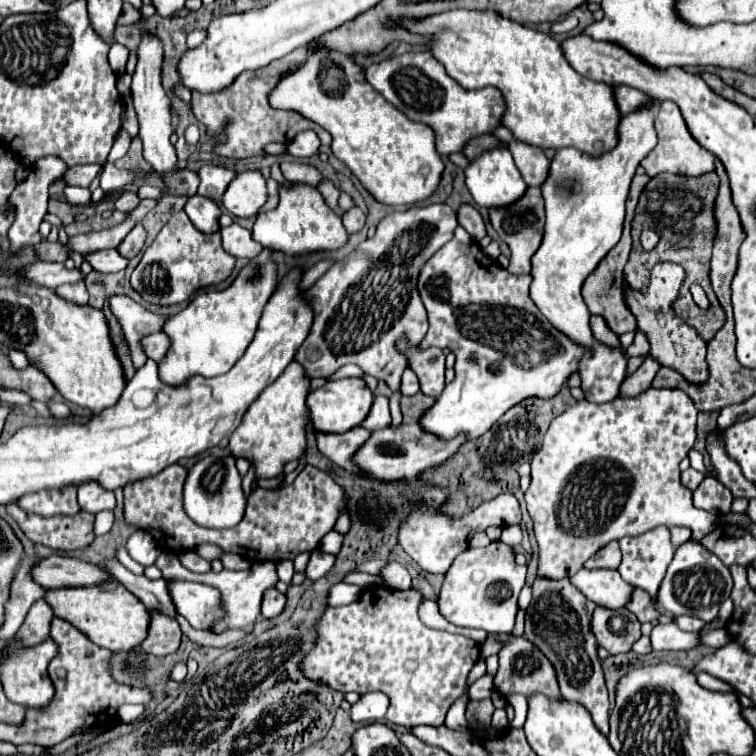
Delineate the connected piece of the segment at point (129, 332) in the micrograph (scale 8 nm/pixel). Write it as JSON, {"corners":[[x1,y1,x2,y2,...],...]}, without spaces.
{"corners":[[122,294,110,298,110,308,116,314,118,322,122,324,122,328,124,328,124,334,126,334,128,344,130,344,130,350,132,350,134,366,140,368,146,362,146,354,142,352,144,350,142,340,148,334,160,332,162,326,168,322,168,316,150,312,142,304,134,302,132,298,122,296]]}

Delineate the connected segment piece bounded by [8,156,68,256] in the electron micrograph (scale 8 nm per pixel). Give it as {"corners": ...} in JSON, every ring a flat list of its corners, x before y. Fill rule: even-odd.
{"corners":[[42,156,37,161,36,166,30,170,28,174,28,168,24,168,22,164,16,168,16,182,22,182,14,188,14,192,10,194,8,202,16,208,16,216,14,216,14,222,8,230,8,240,10,240,10,256,16,256,24,246,36,246,42,242,42,236,38,232,38,226,46,214,46,204,48,204,48,186,52,180,64,176,66,172,66,164,58,158,58,156]]}

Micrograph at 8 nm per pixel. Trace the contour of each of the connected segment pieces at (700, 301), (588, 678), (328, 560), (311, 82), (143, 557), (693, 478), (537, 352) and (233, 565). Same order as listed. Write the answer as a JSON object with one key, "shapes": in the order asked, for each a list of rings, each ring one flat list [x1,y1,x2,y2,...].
{"shapes":[[[693,284,690,287,690,292,696,304,702,309,707,309,710,305,708,297,703,288,698,284]],[[538,576,532,590,534,596,526,612,526,638,536,644,554,664,562,696,568,702,584,706,590,712,596,728,608,736,608,690,604,684,600,658,596,654,598,644,590,632,590,616,596,604,590,602,578,588,574,588,570,578,552,580]],[[314,550,312,556,310,556,310,562,306,566,306,576,310,580,320,580,330,572,334,562,336,562,334,554,328,554,328,552,322,552,322,550]],[[318,48,318,52,314,52,314,56,306,60,306,64,298,66,292,74,280,80,280,84,270,94,270,104,282,110,296,110,302,116,326,128,332,134,334,156,340,158,352,170,352,174,360,180,360,184,380,204,412,206,428,200,438,190,444,172,444,162,436,152,432,128,422,122,408,120,398,108,386,102,382,94,374,92,374,88,366,82,362,70,354,64,352,58,342,56,340,52,322,52,322,48]],[[132,532,132,536,126,542,126,550,142,566,152,566,160,554,158,544,148,532]],[[688,468,688,470,684,470,682,472,682,484,686,486,686,488,692,488,692,490,696,490,698,488,698,484,704,480,704,476,700,474,700,472,696,472,694,468]],[[458,226,456,232,454,232,454,238,452,238,450,242,446,242,446,244,424,264,424,268,422,268,422,272,420,272,420,278,418,278,418,290,420,290,422,302,424,302,426,310,428,310,430,328,428,328,428,334,424,336,424,340,420,342,420,346,448,346,456,357,454,380,446,384,442,394,440,394,438,400,434,402,434,406,430,406,430,408,420,416,420,420,418,420,418,424,420,424,420,428,422,428,424,432,434,434,434,436,444,438,444,440,452,440,452,438,462,436,462,434,464,434,468,440,474,440,474,438,482,436,484,432,488,432,488,430,498,422,498,418,500,418,508,408,512,408,514,404,518,404,520,400,524,400,524,398,528,398,528,396,540,396,540,398,552,398,552,396,556,396,556,394,560,392,560,388,566,384,566,378,568,378,572,372,578,370,578,360,582,358,584,348,578,348,578,344,574,344,572,340,566,340,566,336,562,336,562,334,542,316,542,312,540,312,540,310,536,308,536,304,530,300,530,294,528,294,530,284,532,284,532,276,530,276,530,274,526,274,526,276,514,276,514,274,510,274,508,270,500,268,500,264,498,264,496,260,492,260,490,256,486,256,486,254,482,252,482,248,478,246,478,242,472,240,470,234,468,234,462,226]],[[224,554,221,561,223,567,228,570,246,570,251,566,250,560,239,554]]]}

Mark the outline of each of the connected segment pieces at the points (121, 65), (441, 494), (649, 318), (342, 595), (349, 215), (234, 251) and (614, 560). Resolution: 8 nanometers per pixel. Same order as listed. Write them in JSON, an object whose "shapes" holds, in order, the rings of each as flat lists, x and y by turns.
{"shapes":[[[112,44,110,48,110,54,108,54,108,60,110,60,110,66,114,68,116,74,124,72,126,68,126,60,128,60,128,48,124,44]],[[426,488,424,496,426,496,424,508,418,510,418,512,414,512,410,516,410,520,406,524,402,524,398,540,400,540,402,548,406,550,406,554,424,572,430,572,430,574,446,574,446,570,450,568,450,564,454,562,454,558,468,548,468,542,470,542,470,538,476,532,482,532,488,526,500,526,500,528,504,528,504,526,520,524,520,520,522,520,520,504,518,504,518,500,516,500,514,494,500,494,494,500,480,504,474,512,470,512,470,514,466,514,462,518,456,518,456,520,450,520,450,518,438,514,438,510,436,510,438,504,446,498,446,490,442,490,442,488]],[[658,264,652,270,652,280,646,292,636,292,636,290,628,290,626,292,626,304,630,308,630,312,636,316,638,328,644,330,648,334,650,340,650,354,652,358,656,358,662,366,668,366,676,372,680,372,688,382,706,382,708,380,708,366,706,366,706,342,694,332,694,328,690,328,688,324,682,322,682,318,678,318,672,312,672,302,678,296,680,284,684,280,684,270,676,264]],[[340,582,340,584,332,586,330,596,328,596,328,604,330,604,330,606,346,606,346,604,358,602,360,596,362,596,362,590,364,590,364,588,360,588,360,586]],[[352,206,352,208,346,210,344,216,342,216,342,222,344,222,344,228,348,230,348,234,360,232,362,226,364,226,364,220,366,220,366,216,364,216,364,212,362,212,358,206]],[[236,222,228,228,222,228,220,234,222,234,224,250,230,252,236,258,250,258,250,256,256,256,262,250,262,246,258,242,254,242,252,232,242,228]],[[612,540,610,544,602,546,592,558,588,558,584,562,584,568,618,568,620,564,620,546,618,546,618,540]]]}

